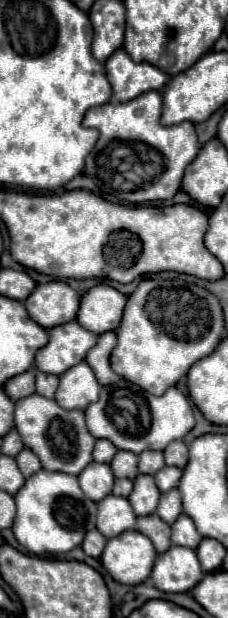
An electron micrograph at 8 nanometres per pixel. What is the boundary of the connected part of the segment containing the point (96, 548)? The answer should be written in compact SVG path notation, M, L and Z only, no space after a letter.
M93 529L93 531L89 531L87 533L87 537L83 539L83 551L87 553L87 555L91 555L91 557L99 557L101 553L103 553L103 545L107 543L107 539L97 531L97 529Z

